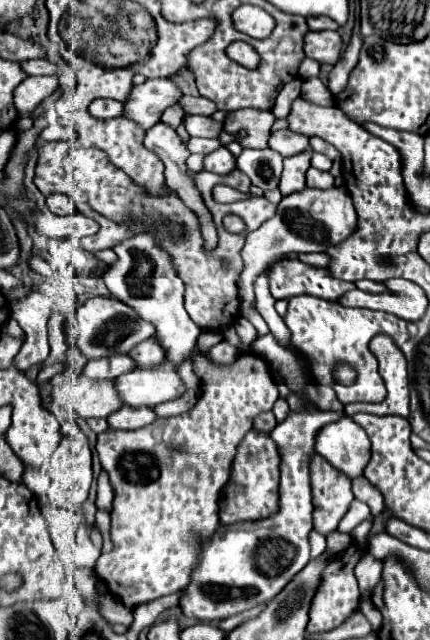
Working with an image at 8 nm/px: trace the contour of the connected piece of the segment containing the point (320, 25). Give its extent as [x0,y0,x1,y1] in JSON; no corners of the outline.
[307,17,339,31]

